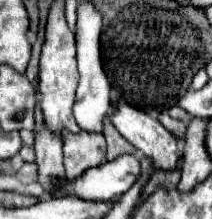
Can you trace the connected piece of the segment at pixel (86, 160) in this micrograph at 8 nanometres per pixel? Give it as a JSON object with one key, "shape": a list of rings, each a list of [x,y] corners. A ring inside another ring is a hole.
{"shape":[[[64,133],[64,167],[68,181],[74,181],[84,171],[102,165],[102,161],[106,161],[106,141],[100,133]]]}

